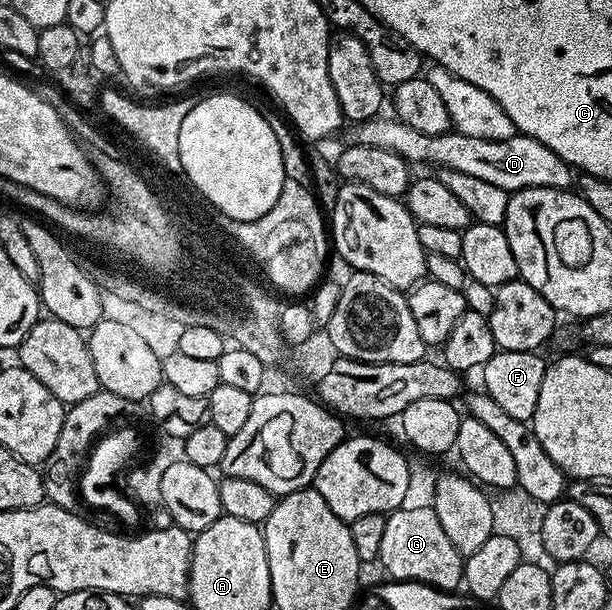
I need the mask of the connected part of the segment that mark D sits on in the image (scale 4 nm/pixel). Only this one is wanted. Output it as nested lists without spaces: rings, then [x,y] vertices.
[[[392,115],[371,117],[368,121],[359,122],[355,126],[355,144],[382,147],[382,151],[394,151],[394,155],[402,155],[409,163],[417,166],[429,161],[440,169],[453,169],[462,175],[474,175],[474,179],[486,179],[486,183],[494,183],[494,187],[502,187],[509,191],[518,189],[568,189],[571,186],[573,170],[550,147],[538,143],[538,139],[517,135],[510,139],[478,139],[465,133],[449,131],[442,135],[422,135],[422,131],[414,131],[414,127],[406,127],[406,123],[396,120]]]

